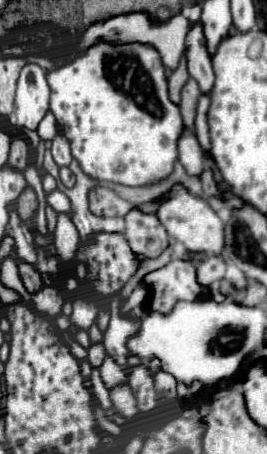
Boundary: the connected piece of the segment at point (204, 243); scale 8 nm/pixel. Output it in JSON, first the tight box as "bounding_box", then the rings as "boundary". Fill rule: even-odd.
{"bounding_box":[157,185,225,255],"boundary":[[[175,185],[171,189],[171,193],[165,195],[165,201],[161,203],[161,207],[157,209],[157,217],[161,221],[161,225],[167,229],[169,237],[173,241],[179,241],[185,245],[185,249],[193,251],[193,253],[213,253],[213,255],[221,255],[223,245],[225,245],[225,223],[219,219],[219,215],[209,207],[209,203],[201,197],[191,195],[185,187]]]}

